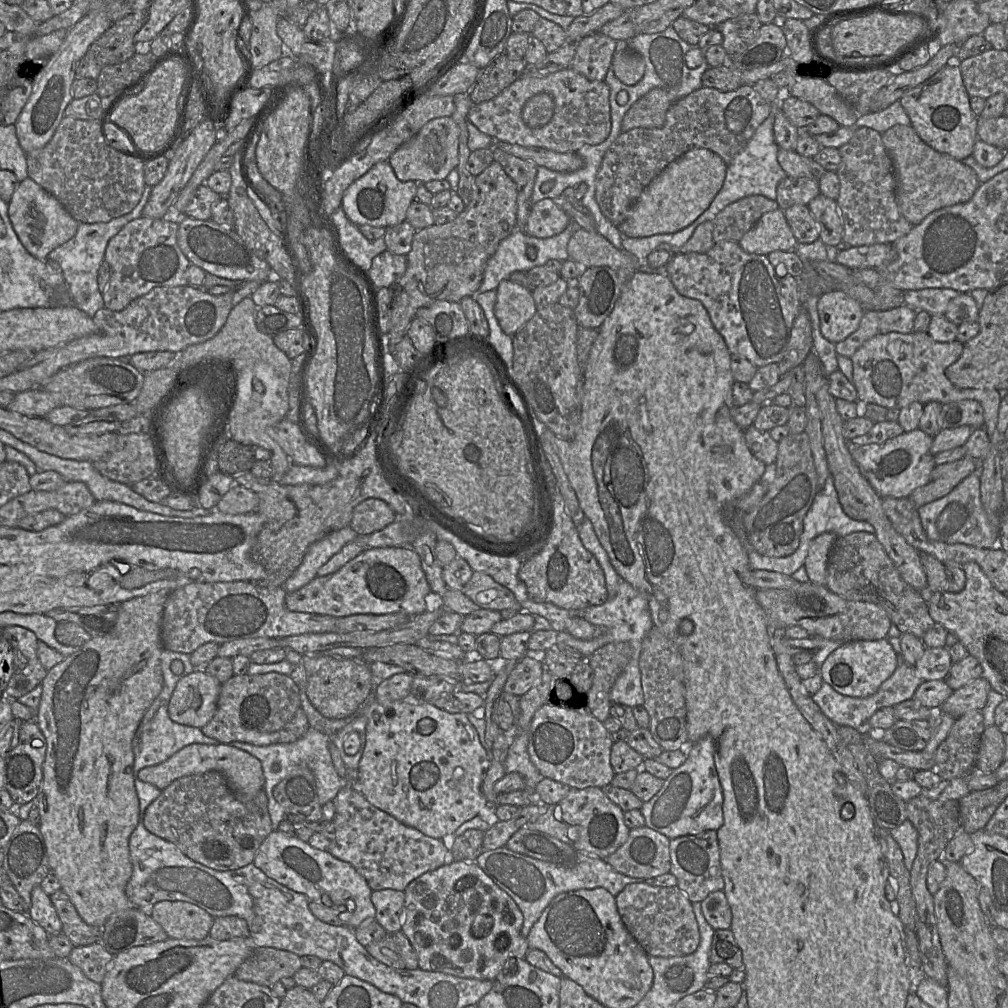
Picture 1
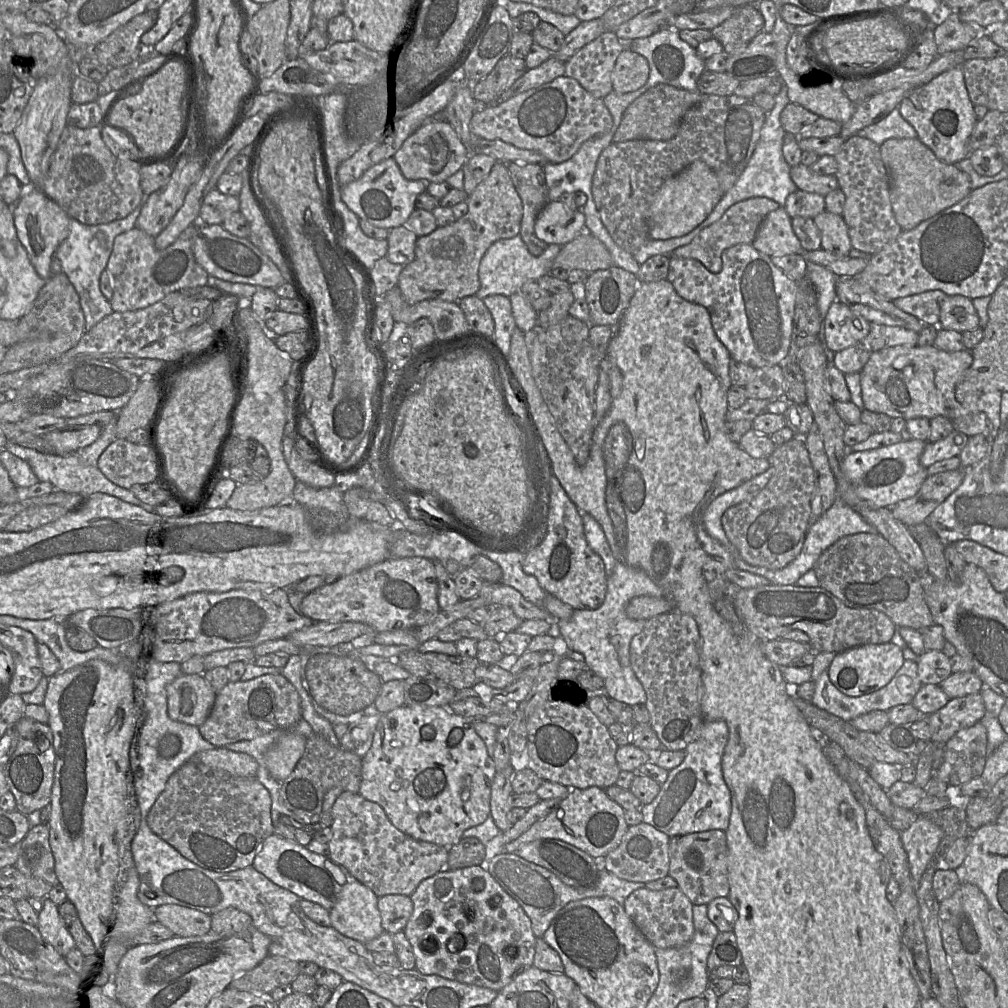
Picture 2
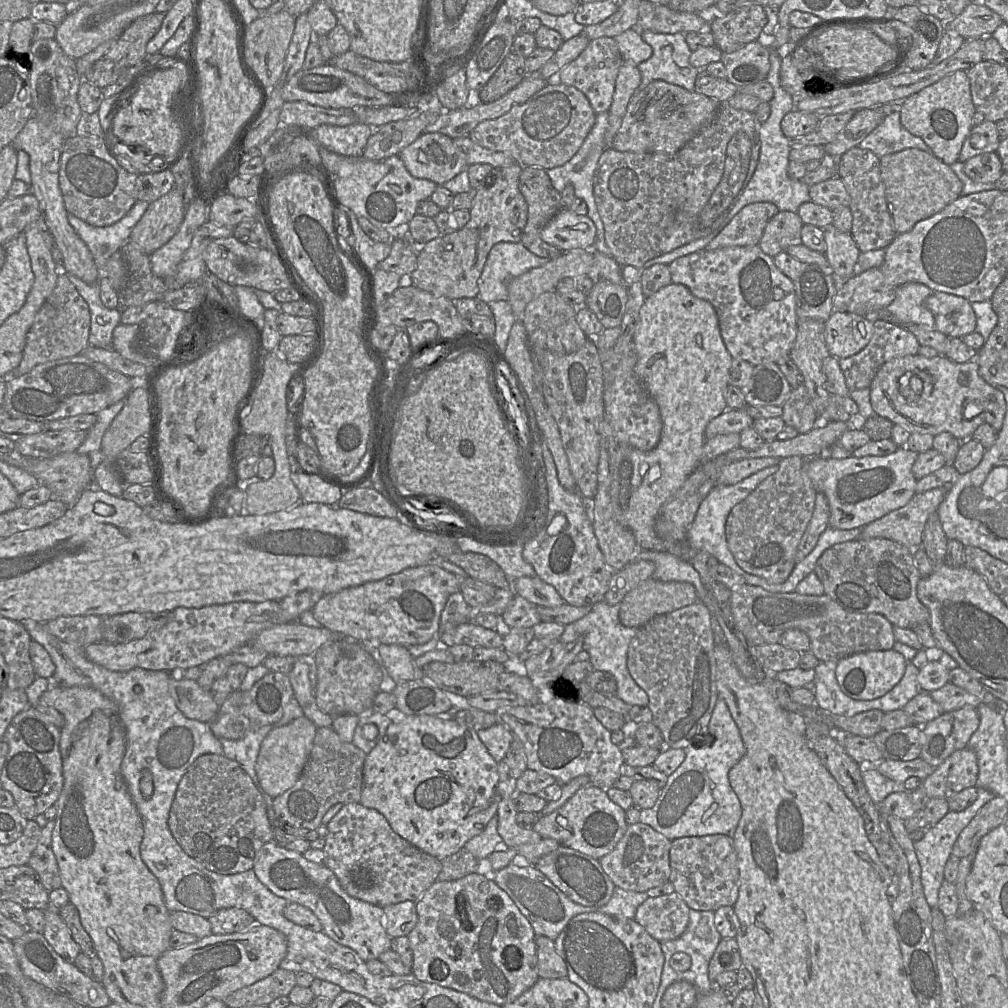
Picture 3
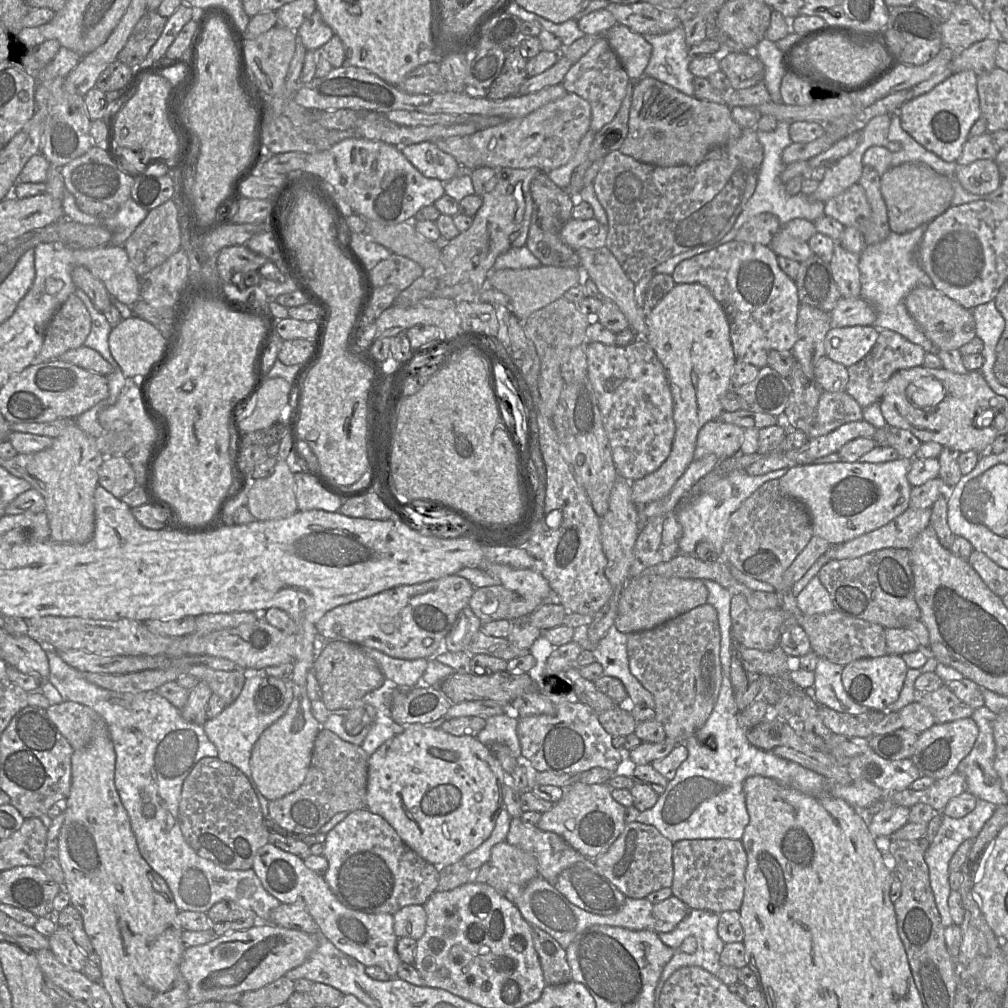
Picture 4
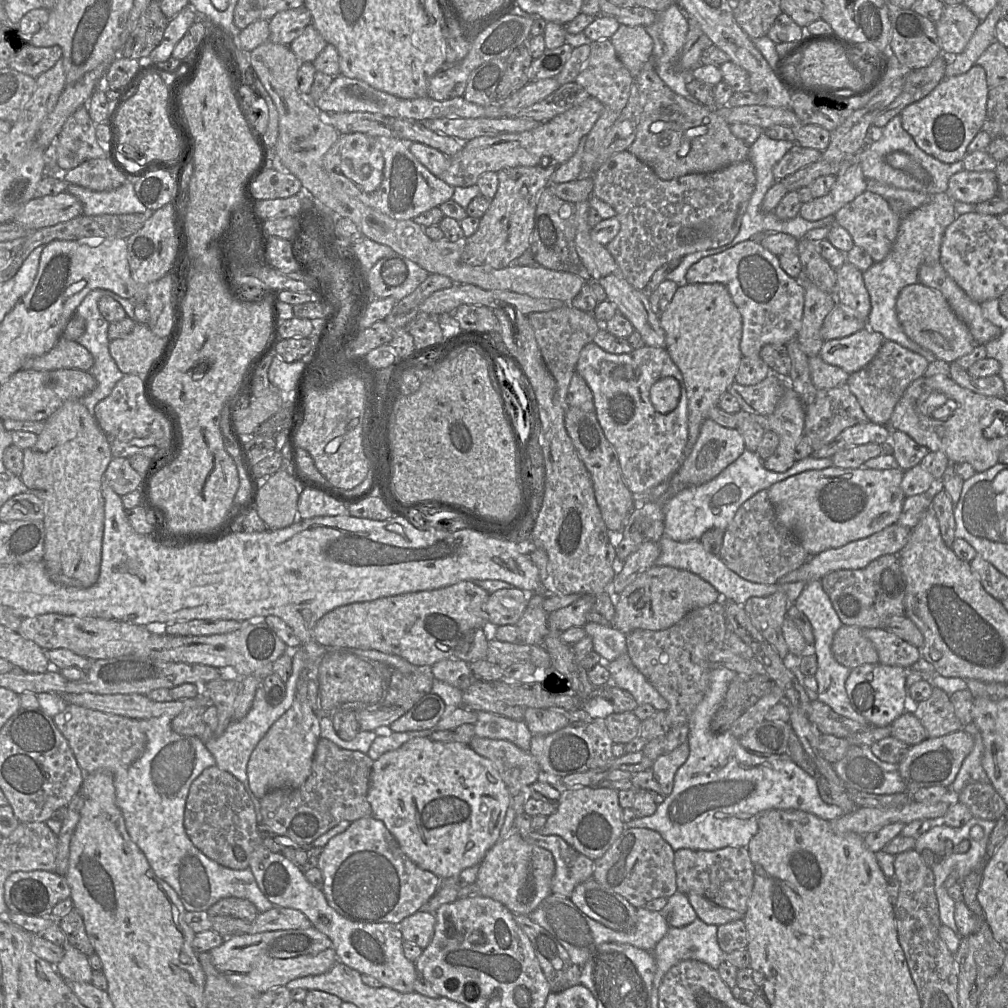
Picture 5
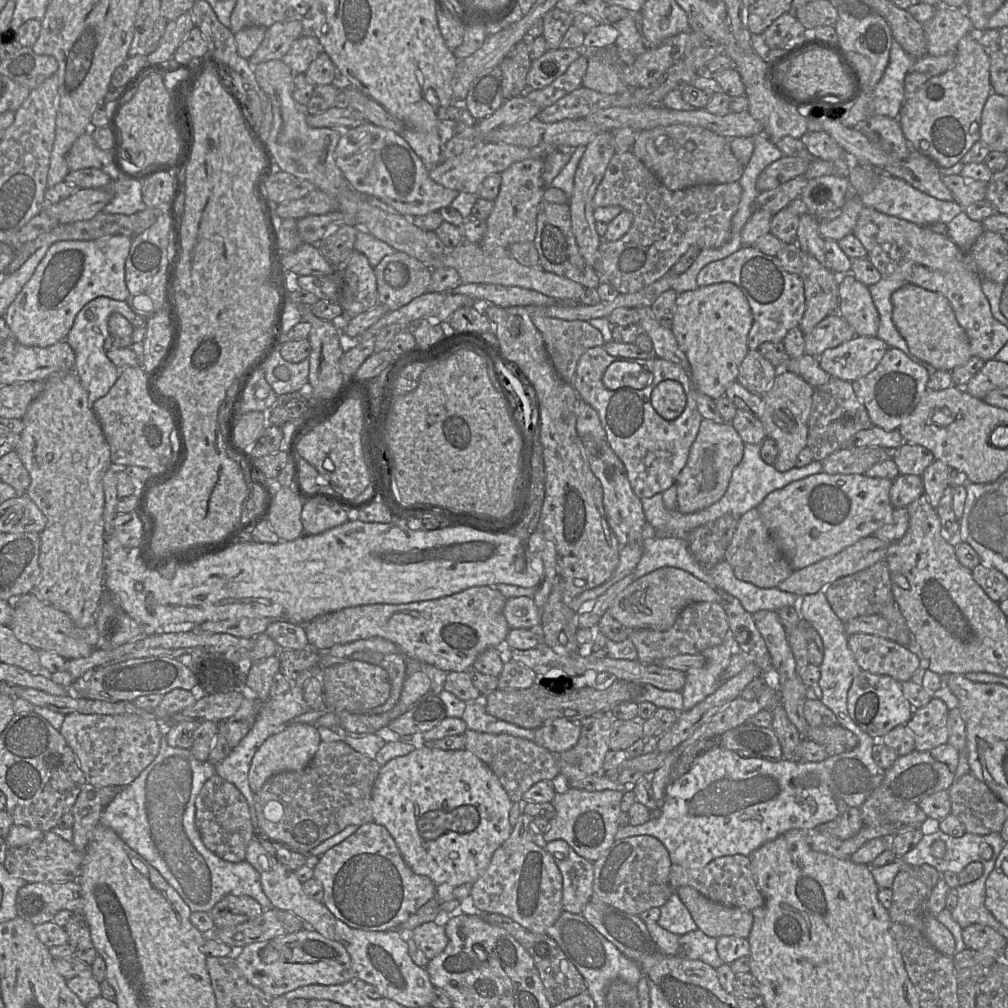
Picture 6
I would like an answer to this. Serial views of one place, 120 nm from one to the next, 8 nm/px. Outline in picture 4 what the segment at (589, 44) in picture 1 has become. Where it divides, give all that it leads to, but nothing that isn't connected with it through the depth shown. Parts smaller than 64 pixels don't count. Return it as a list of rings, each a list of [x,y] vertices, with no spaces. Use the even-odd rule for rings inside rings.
[[[600,38],[589,51],[571,66],[561,85],[568,93],[575,93],[591,105],[590,129],[595,133],[610,123],[619,111],[631,82],[620,59],[606,38]]]

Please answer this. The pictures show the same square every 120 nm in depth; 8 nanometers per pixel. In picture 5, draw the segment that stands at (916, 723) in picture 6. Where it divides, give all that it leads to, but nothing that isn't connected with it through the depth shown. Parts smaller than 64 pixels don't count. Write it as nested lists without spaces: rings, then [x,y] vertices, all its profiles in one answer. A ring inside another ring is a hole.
[[[934,688],[927,700],[918,703],[914,715],[923,725],[928,738],[941,737],[963,728],[949,695],[940,688]]]

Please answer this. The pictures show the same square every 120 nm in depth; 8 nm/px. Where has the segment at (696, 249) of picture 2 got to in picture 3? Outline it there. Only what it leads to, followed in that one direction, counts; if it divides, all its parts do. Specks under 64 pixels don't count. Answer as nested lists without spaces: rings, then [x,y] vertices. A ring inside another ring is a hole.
[[[756,202],[744,206],[708,243],[705,250],[758,245],[768,221],[778,211],[770,202]]]

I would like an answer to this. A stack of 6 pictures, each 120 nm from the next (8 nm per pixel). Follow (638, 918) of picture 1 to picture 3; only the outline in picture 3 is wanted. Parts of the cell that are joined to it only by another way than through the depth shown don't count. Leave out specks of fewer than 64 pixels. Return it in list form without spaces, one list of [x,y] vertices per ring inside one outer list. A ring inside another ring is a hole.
[[[675,891],[647,898],[636,910],[635,921],[658,942],[678,938],[686,930],[690,908]]]

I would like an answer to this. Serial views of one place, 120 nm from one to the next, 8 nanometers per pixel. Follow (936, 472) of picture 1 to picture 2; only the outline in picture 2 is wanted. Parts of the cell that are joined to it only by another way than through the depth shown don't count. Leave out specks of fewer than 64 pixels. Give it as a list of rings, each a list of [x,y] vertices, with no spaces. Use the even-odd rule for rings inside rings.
[[[962,467],[927,476],[914,496],[892,506],[894,518],[907,527],[925,523],[934,509],[959,487],[963,478]]]

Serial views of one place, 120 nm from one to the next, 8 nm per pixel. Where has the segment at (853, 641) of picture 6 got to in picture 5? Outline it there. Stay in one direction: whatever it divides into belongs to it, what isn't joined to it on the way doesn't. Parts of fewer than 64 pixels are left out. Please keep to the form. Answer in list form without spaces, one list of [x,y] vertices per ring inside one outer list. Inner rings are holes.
[[[866,628],[863,634],[877,650],[879,663],[910,669],[921,657],[919,648],[884,628]]]

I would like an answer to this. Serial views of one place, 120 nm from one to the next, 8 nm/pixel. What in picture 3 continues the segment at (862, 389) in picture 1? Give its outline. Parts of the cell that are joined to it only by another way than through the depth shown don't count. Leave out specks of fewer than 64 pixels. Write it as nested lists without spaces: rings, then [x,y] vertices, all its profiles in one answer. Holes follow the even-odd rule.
[[[920,354],[894,358],[879,368],[869,387],[872,408],[879,416],[910,433],[935,436],[949,432],[962,442],[972,438],[974,431],[983,423],[990,424],[999,432],[1007,409],[1005,398],[1001,391],[979,375],[978,368],[976,359],[957,363],[940,354],[933,358]],[[969,402],[975,402],[983,409],[972,419],[963,416],[964,407]]]

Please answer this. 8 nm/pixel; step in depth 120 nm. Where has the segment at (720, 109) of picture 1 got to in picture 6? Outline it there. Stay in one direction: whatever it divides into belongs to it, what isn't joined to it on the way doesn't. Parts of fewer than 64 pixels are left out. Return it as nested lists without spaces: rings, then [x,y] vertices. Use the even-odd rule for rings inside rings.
[[[631,151],[615,154],[605,171],[604,177],[593,197],[593,207],[620,206],[633,215],[629,231],[617,241],[607,241],[601,237],[594,270],[600,283],[608,283],[619,293],[637,292],[663,277],[679,258],[691,247],[716,249],[730,239],[731,220],[736,213],[742,188],[739,183],[701,184],[683,190],[672,191]]]

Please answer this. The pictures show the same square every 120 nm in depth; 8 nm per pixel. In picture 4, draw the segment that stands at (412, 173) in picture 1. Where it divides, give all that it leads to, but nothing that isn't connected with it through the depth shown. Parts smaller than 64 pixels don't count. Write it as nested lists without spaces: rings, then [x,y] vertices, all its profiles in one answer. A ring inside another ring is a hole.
[[[432,141],[407,145],[402,148],[402,153],[425,177],[449,181],[457,176],[457,160],[440,150]]]

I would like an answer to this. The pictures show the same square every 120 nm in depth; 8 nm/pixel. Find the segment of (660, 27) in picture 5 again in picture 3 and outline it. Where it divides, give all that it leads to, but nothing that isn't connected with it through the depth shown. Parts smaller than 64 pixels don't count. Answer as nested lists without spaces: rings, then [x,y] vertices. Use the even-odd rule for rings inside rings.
[[[641,31],[641,37],[652,47],[653,53],[648,60],[638,65],[642,80],[636,92],[655,80],[694,91],[700,70],[690,63],[692,51],[685,40],[685,34]]]

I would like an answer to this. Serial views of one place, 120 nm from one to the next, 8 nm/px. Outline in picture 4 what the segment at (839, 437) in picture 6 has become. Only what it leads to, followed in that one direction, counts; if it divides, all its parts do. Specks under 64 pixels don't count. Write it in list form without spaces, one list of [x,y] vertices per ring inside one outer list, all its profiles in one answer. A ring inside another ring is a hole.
[[[846,391],[822,392],[808,438],[829,434],[843,424],[863,420],[863,408]]]

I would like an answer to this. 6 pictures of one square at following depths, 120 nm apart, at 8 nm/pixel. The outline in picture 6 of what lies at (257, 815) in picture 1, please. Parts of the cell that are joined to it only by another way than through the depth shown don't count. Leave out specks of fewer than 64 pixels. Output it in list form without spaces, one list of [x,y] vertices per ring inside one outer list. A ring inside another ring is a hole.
[[[216,773],[204,783],[195,807],[195,824],[204,845],[226,861],[238,863],[246,860],[247,846],[255,833],[248,803],[238,788]]]

